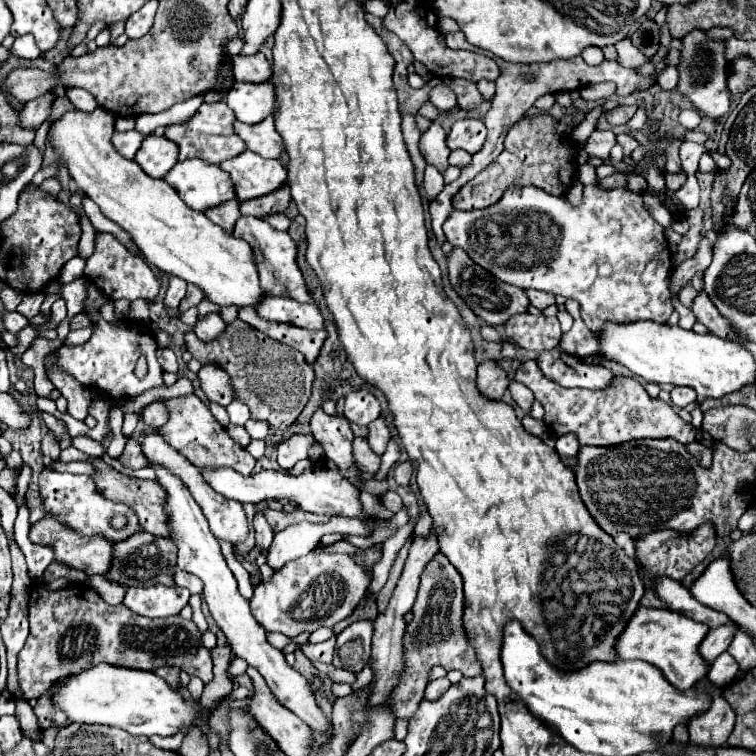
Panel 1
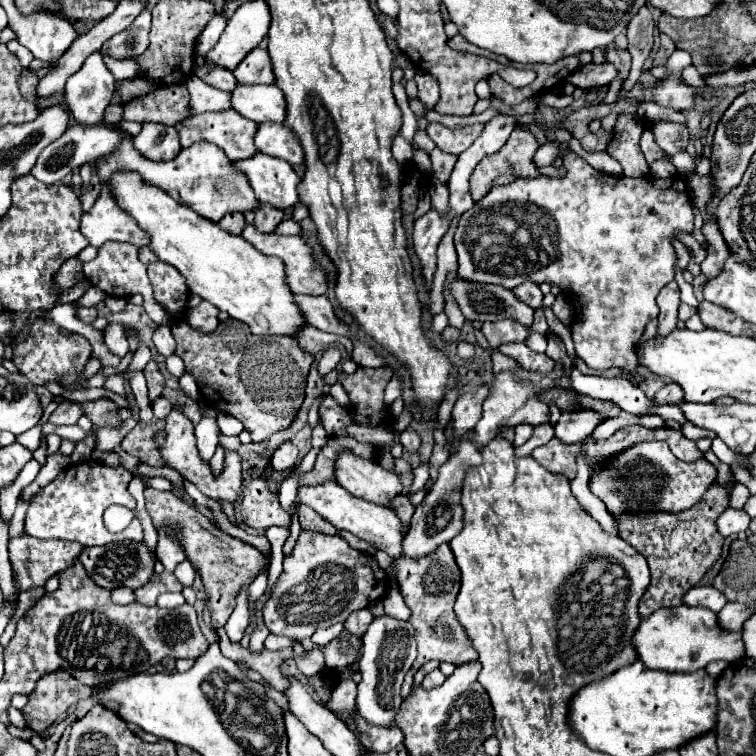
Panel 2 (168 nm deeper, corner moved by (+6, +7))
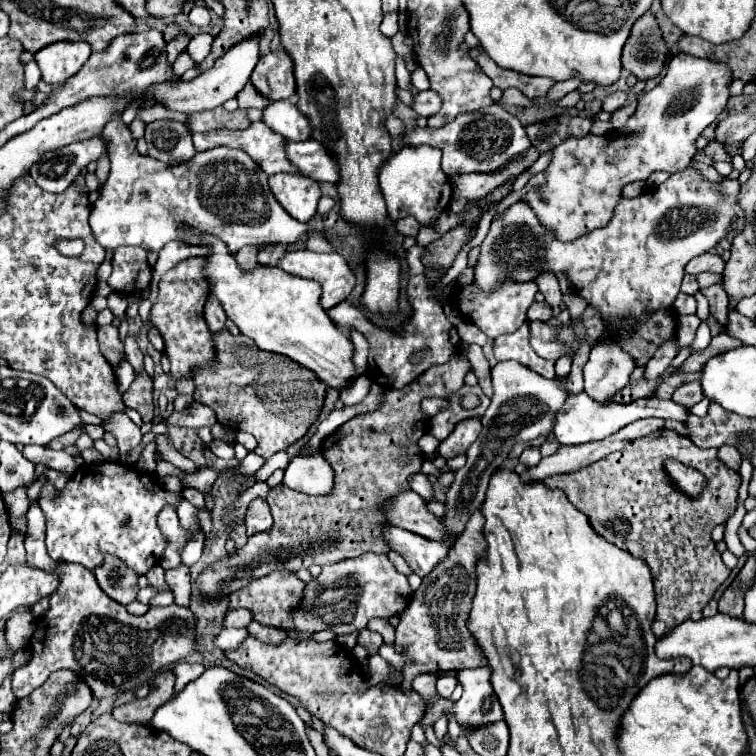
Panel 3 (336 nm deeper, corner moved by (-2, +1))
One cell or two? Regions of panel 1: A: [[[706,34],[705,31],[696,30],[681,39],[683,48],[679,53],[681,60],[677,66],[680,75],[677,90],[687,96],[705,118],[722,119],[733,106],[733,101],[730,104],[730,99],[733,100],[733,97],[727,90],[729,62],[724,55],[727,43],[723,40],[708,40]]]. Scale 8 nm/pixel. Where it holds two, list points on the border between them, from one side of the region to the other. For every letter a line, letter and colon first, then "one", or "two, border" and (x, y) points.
A: one

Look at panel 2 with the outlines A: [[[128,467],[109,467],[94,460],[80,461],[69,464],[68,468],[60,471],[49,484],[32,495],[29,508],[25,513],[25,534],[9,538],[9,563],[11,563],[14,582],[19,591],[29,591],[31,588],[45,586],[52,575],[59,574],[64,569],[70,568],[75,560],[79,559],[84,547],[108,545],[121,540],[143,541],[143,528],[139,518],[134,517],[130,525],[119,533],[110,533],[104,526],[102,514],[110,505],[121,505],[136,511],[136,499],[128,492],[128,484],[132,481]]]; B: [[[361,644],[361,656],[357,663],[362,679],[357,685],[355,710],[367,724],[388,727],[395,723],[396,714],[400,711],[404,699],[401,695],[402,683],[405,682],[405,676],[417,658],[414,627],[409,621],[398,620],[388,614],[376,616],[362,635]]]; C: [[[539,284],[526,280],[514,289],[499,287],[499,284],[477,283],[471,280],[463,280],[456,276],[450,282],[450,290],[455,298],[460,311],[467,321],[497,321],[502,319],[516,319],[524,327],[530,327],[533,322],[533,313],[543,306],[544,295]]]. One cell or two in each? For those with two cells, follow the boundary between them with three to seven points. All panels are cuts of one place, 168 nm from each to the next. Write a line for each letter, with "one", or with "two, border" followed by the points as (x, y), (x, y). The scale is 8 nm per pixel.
A: two, border (25, 534), (27, 533), (42, 539), (58, 538), (76, 541), (83, 547)
B: one
C: two, border (513, 289), (513, 293), (534, 311)

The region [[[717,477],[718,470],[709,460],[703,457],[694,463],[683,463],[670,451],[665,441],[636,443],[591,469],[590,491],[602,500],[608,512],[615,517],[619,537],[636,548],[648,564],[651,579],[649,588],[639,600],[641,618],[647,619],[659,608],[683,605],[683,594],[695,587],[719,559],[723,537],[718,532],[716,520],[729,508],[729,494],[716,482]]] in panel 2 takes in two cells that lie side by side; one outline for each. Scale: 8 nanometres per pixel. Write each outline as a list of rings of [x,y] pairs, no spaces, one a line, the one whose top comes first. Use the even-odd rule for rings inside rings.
[[[644,441],[626,448],[610,456],[606,461],[593,467],[590,473],[589,487],[592,494],[602,500],[612,517],[618,518],[626,514],[644,514],[669,512],[678,514],[688,511],[704,497],[704,493],[716,482],[718,470],[714,464],[705,458],[694,463],[683,463],[670,451],[669,444],[665,441]]]
[[[717,482],[688,511],[626,514],[615,518],[619,537],[636,548],[646,559],[650,572],[649,588],[638,604],[639,616],[647,619],[659,608],[683,605],[683,594],[704,577],[717,562],[723,548],[723,537],[716,526],[719,516],[729,508],[729,494]]]

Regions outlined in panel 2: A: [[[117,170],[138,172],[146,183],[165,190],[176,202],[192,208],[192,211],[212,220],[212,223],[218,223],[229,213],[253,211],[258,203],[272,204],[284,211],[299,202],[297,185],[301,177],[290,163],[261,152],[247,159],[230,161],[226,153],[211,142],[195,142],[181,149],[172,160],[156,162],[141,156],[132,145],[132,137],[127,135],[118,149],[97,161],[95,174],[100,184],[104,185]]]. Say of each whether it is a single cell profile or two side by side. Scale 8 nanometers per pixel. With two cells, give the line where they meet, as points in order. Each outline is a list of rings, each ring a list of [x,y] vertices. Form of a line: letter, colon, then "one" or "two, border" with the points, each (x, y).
A: two, border (231, 161), (230, 165), (238, 169), (246, 177), (259, 202)

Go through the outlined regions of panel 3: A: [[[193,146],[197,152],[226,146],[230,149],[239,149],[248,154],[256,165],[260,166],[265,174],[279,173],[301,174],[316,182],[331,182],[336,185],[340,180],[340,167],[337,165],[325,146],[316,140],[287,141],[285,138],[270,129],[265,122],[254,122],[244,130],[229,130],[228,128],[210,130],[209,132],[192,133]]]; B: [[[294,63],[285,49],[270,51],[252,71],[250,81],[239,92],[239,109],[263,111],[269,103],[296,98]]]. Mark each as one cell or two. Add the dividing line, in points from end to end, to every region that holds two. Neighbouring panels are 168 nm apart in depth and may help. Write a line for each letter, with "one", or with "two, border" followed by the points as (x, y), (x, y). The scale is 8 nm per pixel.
A: two, border (287, 141), (284, 144), (284, 152), (288, 160), (301, 173)
B: two, border (251, 80), (251, 83), (272, 101)

